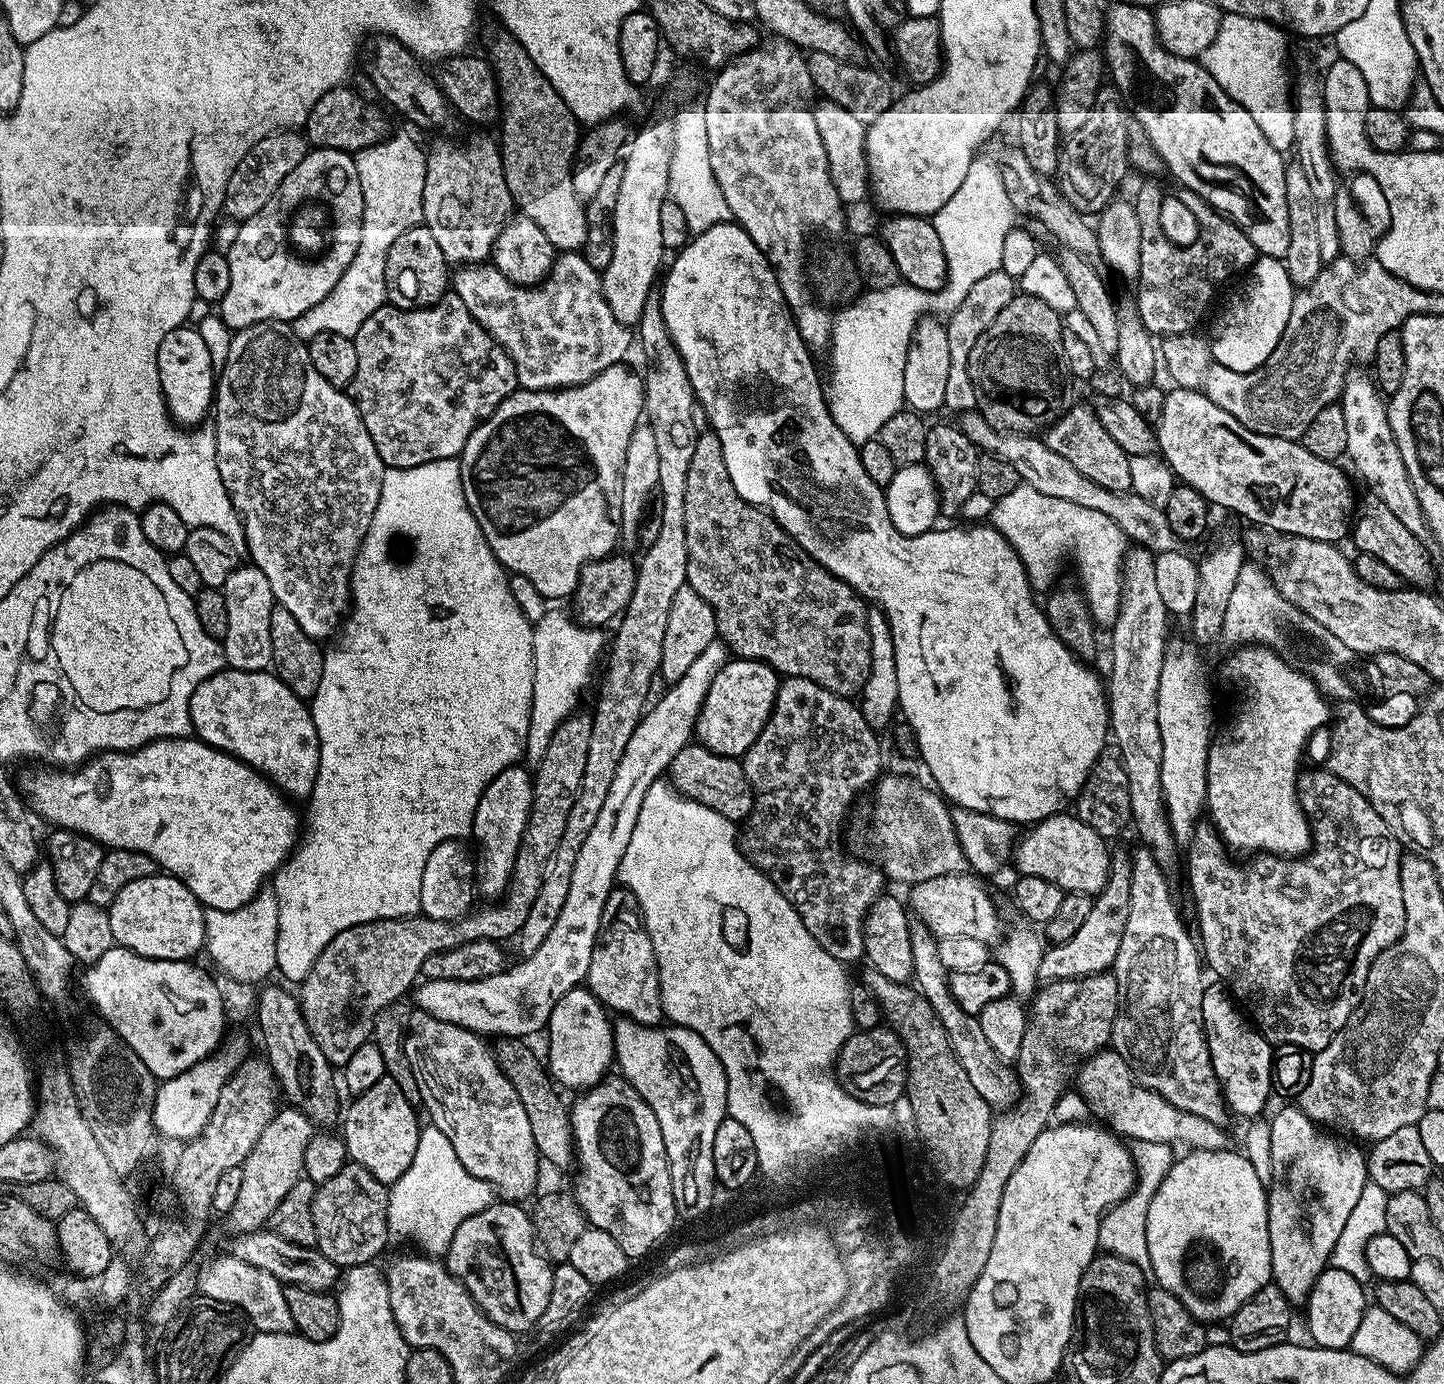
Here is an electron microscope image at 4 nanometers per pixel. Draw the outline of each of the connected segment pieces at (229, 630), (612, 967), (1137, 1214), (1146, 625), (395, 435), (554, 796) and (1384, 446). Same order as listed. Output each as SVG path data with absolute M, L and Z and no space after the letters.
M248 562L246 566L238 566L226 578L223 594L226 598L227 625L222 641L224 659L228 668L237 668L243 672L262 672L272 663L272 647L270 646L270 614L274 607L270 582L266 582L266 574L255 564Z
M613 887L610 898L606 898L606 910L602 910L600 933L594 946L594 958L590 958L586 987L598 997L605 1009L616 1011L617 1017L653 1026L665 1019L654 946L644 928L638 902L629 888Z
M1132 1140L1130 1147L1136 1167L1136 1185L1132 1187L1128 1197L1110 1208L1101 1218L1098 1230L1099 1251L1110 1256L1126 1258L1126 1262L1134 1262L1134 1266L1138 1266L1138 1270L1142 1270L1144 1277L1148 1278L1152 1276L1152 1263L1150 1246L1146 1246L1146 1213L1150 1211L1150 1202L1154 1202L1154 1194L1158 1194L1158 1186L1162 1186L1166 1174L1170 1174L1174 1148L1170 1144L1142 1140Z
M1143 546L1129 547L1123 565L1123 593L1112 635L1112 677L1107 677L1110 736L1126 766L1134 829L1157 860L1168 862L1178 851L1165 811L1162 782L1162 736L1158 726L1158 690L1163 654L1170 637L1170 614L1162 602L1154 575L1155 555Z
M445 294L437 304L432 304L429 308L385 306L374 310L374 314L370 314L370 318L366 318L366 322L362 322L354 339L358 350L358 370L350 385L350 395L352 401L356 403L357 410L360 411L360 417L370 438L374 442L374 450L378 450L378 458L382 458L382 462L388 468L409 468L410 466L422 466L426 462L434 462L435 460L456 460L464 451L472 431L483 420L488 420L490 414L494 414L494 410L498 410L500 403L518 388L514 362L504 353L504 349L492 339L492 335L468 313L468 309L461 305L460 299L455 294Z
M577 710L553 730L550 746L546 746L542 762L534 768L530 818L514 858L508 889L499 902L489 903L492 904L489 908L477 907L468 915L459 917L455 923L417 914L355 924L342 930L320 951L299 985L298 999L306 1026L314 1042L318 1042L318 1050L326 1054L329 1064L342 1066L350 1062L354 1050L369 1043L376 1017L413 989L421 979L422 962L426 962L430 954L445 952L475 940L505 942L511 936L512 939L519 937L530 915L530 906L534 906L534 898L542 886L542 874L546 874L546 866L558 846L558 838L562 838L562 830L566 830L566 818L574 806L574 798L578 798L582 774L586 770L591 729L591 715Z
M1349 371L1348 377L1344 379L1344 390L1338 401L1346 421L1347 459L1352 459L1352 464L1360 471L1361 478L1372 487L1369 488L1371 495L1382 498L1386 507L1402 521L1402 526L1410 529L1415 536L1427 537L1428 519L1418 502L1418 494L1414 494L1414 486L1410 482L1406 462L1402 462L1402 450L1398 450L1394 430L1390 430L1385 397L1367 371L1356 371Z

